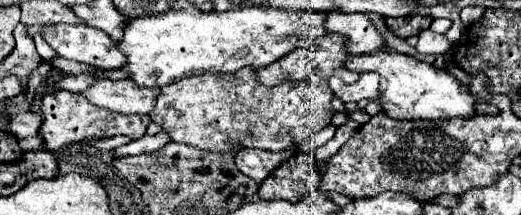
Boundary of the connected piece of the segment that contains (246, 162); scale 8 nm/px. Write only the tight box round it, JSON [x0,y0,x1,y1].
[236,148,294,184]

